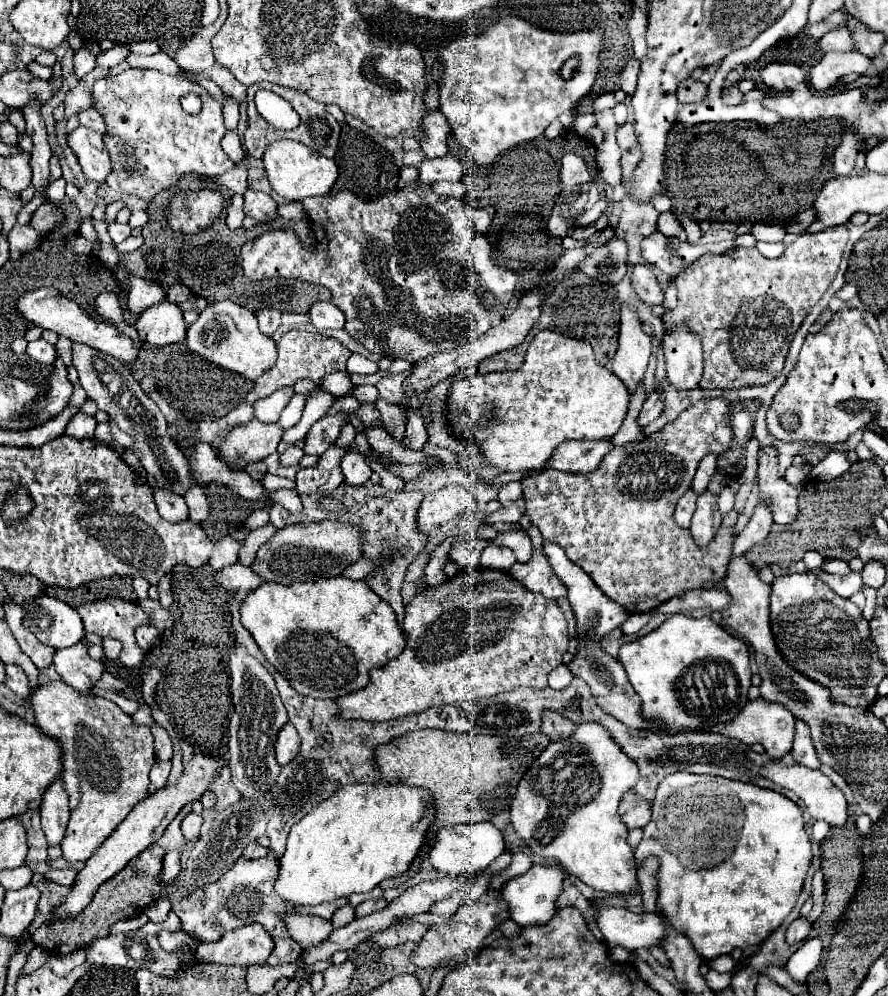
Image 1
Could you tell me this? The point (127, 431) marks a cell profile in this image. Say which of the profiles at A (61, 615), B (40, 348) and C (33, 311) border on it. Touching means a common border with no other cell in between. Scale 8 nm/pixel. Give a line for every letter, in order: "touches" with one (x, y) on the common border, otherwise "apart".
A: apart
B: apart
C: touches (102, 352)

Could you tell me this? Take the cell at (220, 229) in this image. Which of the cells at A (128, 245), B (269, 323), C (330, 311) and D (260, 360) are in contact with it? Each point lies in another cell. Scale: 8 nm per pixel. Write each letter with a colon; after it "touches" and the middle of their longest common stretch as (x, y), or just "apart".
A: touches (136, 248)
B: touches (269, 307)
C: touches (316, 302)
D: touches (235, 304)

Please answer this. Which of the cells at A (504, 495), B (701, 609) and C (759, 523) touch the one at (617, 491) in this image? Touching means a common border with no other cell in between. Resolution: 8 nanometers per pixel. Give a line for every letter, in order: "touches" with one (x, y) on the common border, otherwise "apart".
A: touches (521, 488)
B: touches (680, 594)
C: touches (732, 546)

